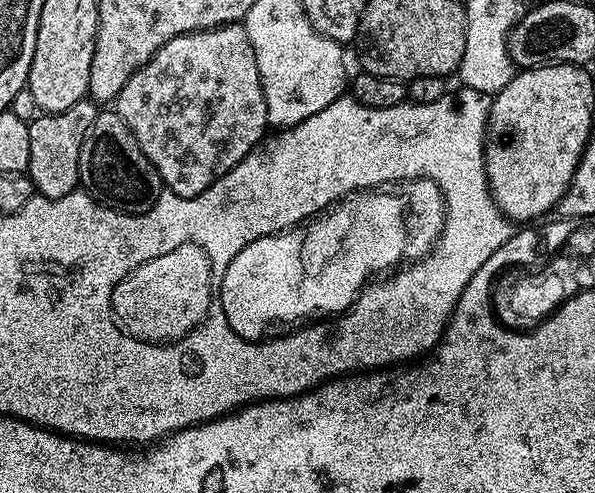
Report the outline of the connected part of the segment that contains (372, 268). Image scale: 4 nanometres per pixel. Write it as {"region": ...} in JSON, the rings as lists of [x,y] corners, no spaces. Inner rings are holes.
{"region":[[[404,178],[401,182],[384,182],[381,186],[371,186],[369,190],[357,190],[347,198],[340,199],[319,216],[305,221],[293,229],[281,230],[279,234],[267,234],[246,244],[246,248],[242,248],[242,252],[238,252],[238,256],[234,256],[234,260],[230,260],[222,279],[220,300],[226,316],[226,324],[230,324],[230,328],[234,328],[234,332],[239,338],[245,338],[248,342],[262,342],[279,338],[289,328],[299,327],[309,320],[328,320],[351,310],[363,294],[365,286],[369,285],[377,276],[395,271],[405,264],[418,262],[432,251],[432,247],[440,239],[440,233],[444,227],[444,204],[444,194],[438,188],[438,184],[429,178]]]}

